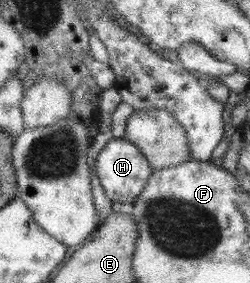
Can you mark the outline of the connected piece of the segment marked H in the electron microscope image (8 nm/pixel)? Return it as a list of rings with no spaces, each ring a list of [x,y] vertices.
[[[113,137],[108,141],[105,149],[99,152],[96,159],[96,169],[109,199],[121,207],[129,207],[136,202],[155,171],[141,148],[125,137]]]

